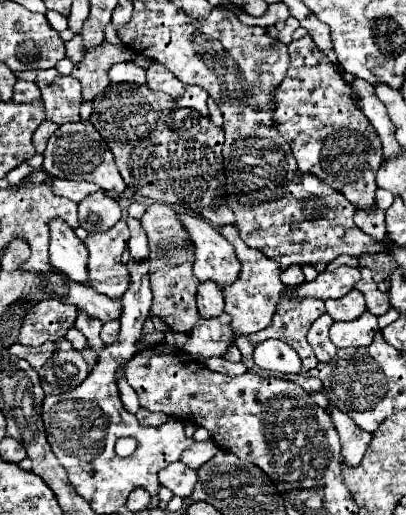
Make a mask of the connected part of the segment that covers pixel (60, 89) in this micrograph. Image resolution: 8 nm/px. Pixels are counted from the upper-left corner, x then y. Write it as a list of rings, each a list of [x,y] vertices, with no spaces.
[[[56,69],[46,71],[24,71],[16,73],[18,79],[34,81],[42,91],[42,101],[46,105],[46,119],[64,125],[78,121],[80,115],[80,83],[72,77],[60,75]]]

